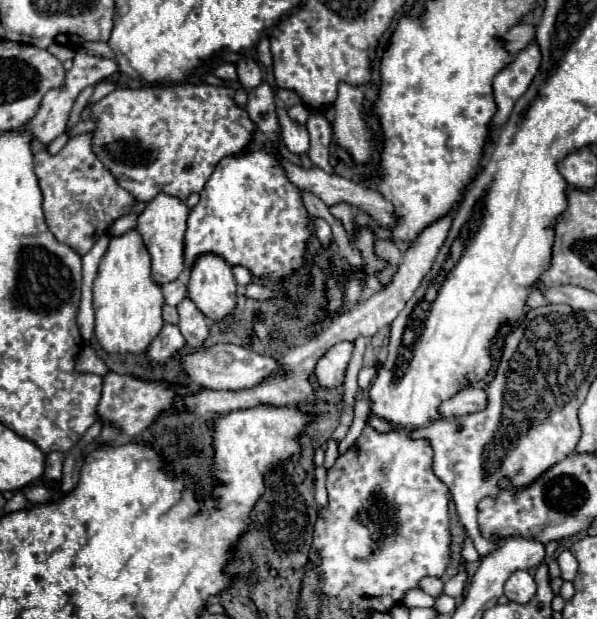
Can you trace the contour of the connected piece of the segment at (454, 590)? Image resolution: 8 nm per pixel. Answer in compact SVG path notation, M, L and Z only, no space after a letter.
M459 572L459 574L451 576L451 578L445 582L443 592L445 592L447 596L453 596L453 598L461 600L461 596L463 596L463 588L465 588L465 582L467 582L467 574L465 574L465 572Z

